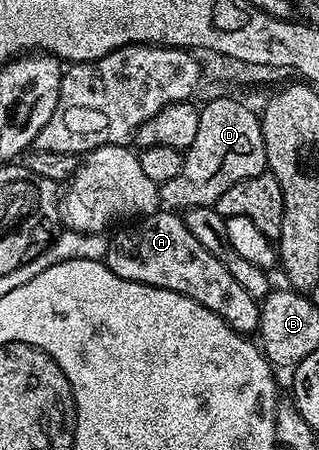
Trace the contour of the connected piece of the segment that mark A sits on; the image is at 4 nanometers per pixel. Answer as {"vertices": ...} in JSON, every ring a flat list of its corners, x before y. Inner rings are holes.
{"vertices":[[159,211,124,226,125,229,108,237,108,250,103,260,114,275,186,295,194,299,194,303,206,307,206,311,214,311,214,315,218,315,218,319,227,323,235,333,252,335,259,330,261,302,250,299,234,275,230,275,230,271,226,271,226,267,222,267,222,263,218,263,218,259,194,239,194,235,190,235,190,227,186,227,179,212]]}

